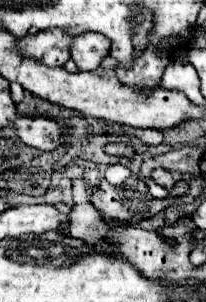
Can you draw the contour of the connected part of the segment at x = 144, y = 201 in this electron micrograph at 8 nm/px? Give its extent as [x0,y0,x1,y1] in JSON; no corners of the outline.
[90,176,178,228]

